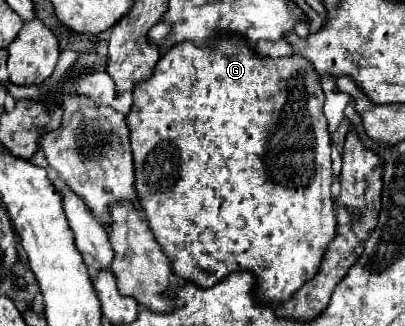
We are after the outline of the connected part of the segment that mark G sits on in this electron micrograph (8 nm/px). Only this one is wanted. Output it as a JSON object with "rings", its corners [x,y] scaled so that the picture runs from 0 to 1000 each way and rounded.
{"rings":[[[551,107],[551,120],[531,126],[531,150],[511,163],[506,144],[481,144],[477,132],[447,132],[422,144],[383,199],[373,242],[333,261],[328,273],[328,328],[314,353],[314,383],[323,402],[323,457],[328,457],[328,506],[333,506],[333,586],[338,617],[363,653],[368,696],[383,721],[383,733],[398,745],[402,776],[412,776],[412,794],[422,801],[422,831],[437,856],[457,856],[477,874],[521,880],[565,837],[580,831],[615,831],[630,844],[635,899],[630,911],[654,929],[674,936],[689,923],[704,923],[709,911],[723,911],[728,893],[768,862],[768,850],[788,831],[788,813],[798,801],[798,776],[807,770],[812,745],[827,727],[832,678],[822,647],[822,531],[817,531],[817,420],[807,408],[807,371],[798,353],[798,273],[788,255],[788,230],[778,224],[773,199],[738,175],[699,175],[679,181],[649,181],[635,163],[620,156],[610,126],[585,107]]]}

